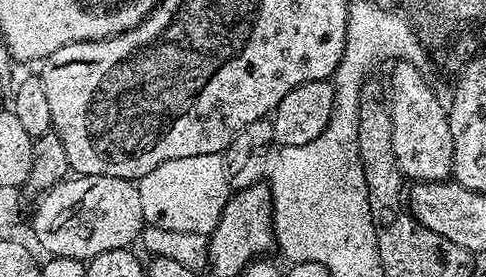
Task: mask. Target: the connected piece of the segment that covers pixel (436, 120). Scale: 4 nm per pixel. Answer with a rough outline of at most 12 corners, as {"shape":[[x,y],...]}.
{"shape":[[389,77],[393,152],[412,182],[452,176],[453,131],[432,82]]}

